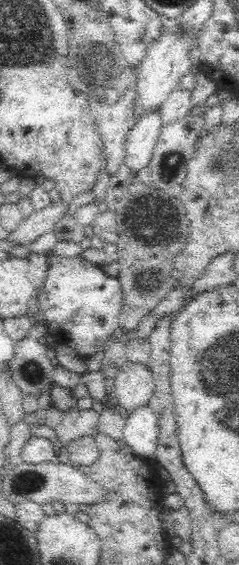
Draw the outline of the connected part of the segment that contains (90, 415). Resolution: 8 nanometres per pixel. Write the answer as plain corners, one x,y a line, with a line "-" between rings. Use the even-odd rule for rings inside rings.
50,406
25,414
23,420
29,425
45,425
55,431
59,442
61,442
59,455
56,459
59,461
67,461
67,446
71,441
82,436
93,436
95,440
99,440
95,436
98,433
96,429
98,414
93,409
73,408
68,411
60,411
57,407

